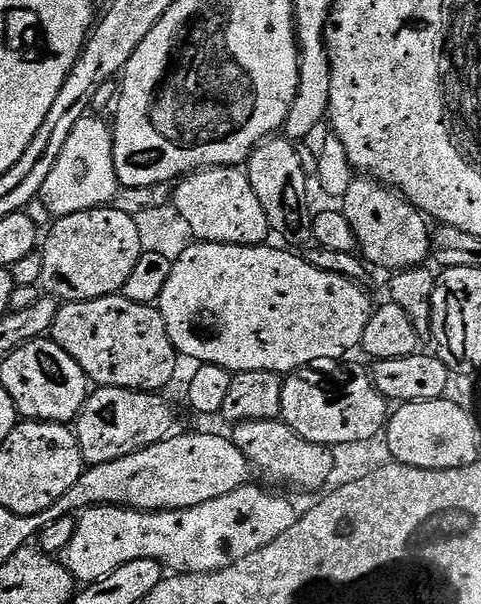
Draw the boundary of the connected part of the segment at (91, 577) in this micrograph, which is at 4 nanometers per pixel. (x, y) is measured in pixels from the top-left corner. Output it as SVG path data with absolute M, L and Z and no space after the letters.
M255 484L236 488L229 495L200 503L199 506L177 508L175 511L143 512L122 505L97 505L84 511L78 519L77 530L71 542L59 554L61 564L81 584L93 583L110 576L119 566L137 560L159 561L174 573L209 573L226 569L247 558L255 550L269 545L285 534L297 521L298 509L285 498L267 494Z

